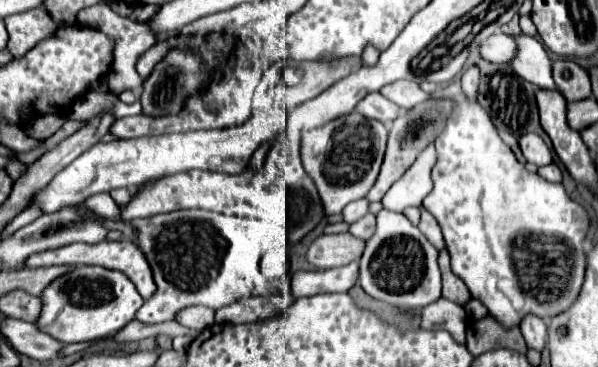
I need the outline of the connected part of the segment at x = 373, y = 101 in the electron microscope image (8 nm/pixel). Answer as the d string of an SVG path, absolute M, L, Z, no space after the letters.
M370 93L356 105L356 111L364 117L370 117L370 119L376 119L376 121L388 125L396 119L398 105L394 105L392 101L388 101L380 93Z

